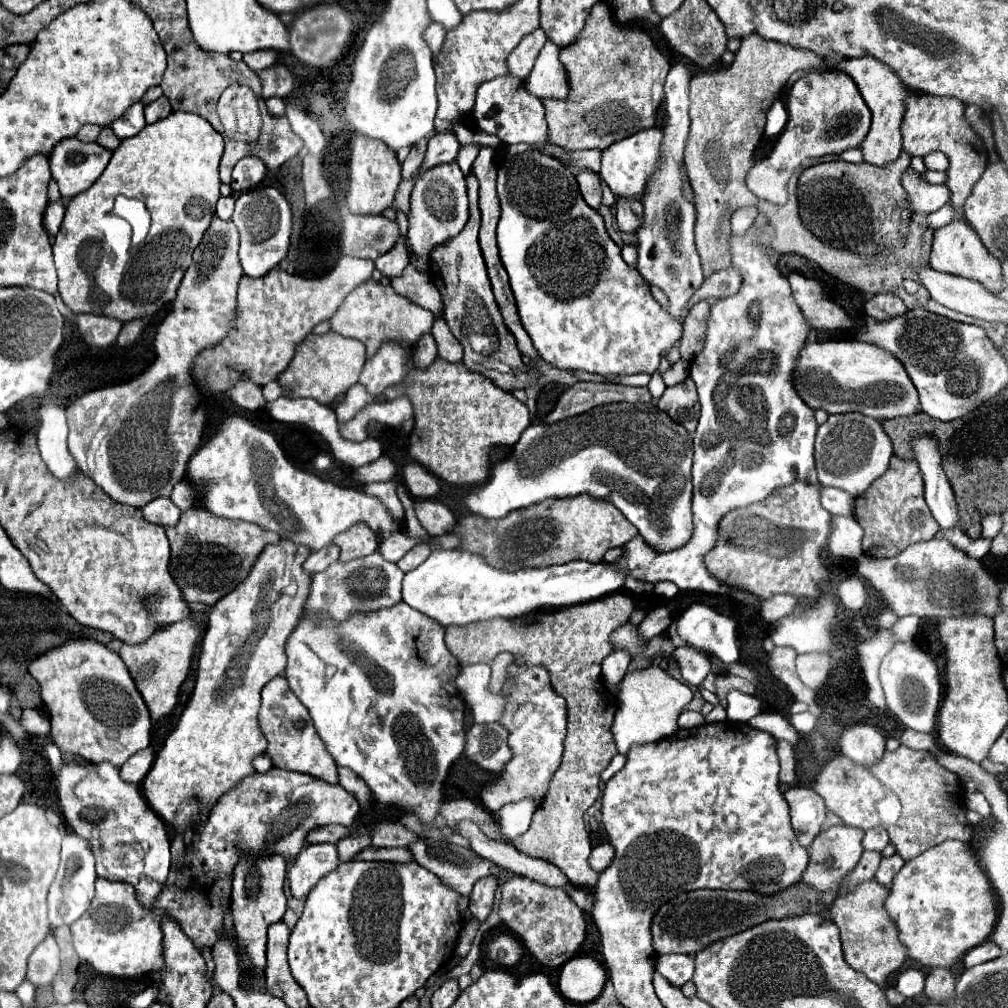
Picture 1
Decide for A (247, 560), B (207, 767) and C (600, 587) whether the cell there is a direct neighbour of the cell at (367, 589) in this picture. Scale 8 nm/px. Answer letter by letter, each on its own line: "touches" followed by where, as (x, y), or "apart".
A: apart
B: touches (307, 595)
C: touches (401, 586)

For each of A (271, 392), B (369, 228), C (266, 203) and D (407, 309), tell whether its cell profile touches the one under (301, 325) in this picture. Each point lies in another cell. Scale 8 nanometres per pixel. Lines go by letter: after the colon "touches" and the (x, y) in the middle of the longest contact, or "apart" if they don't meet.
A: touches (270, 382)
B: touches (359, 257)
C: touches (261, 275)
D: touches (346, 295)

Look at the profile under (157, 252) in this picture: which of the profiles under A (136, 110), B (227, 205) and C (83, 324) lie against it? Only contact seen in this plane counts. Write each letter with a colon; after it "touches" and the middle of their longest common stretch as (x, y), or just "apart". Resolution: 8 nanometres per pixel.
A: touches (133, 135)
B: touches (216, 204)
C: touches (100, 315)

